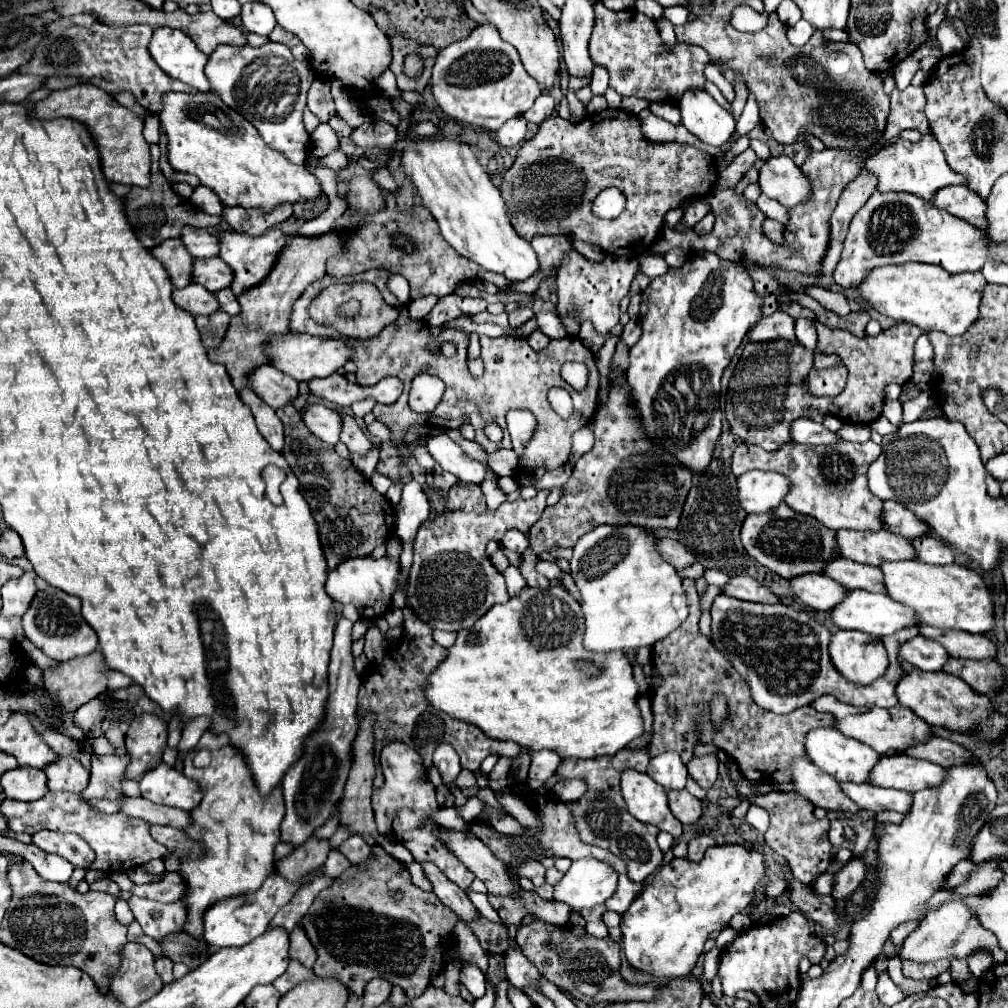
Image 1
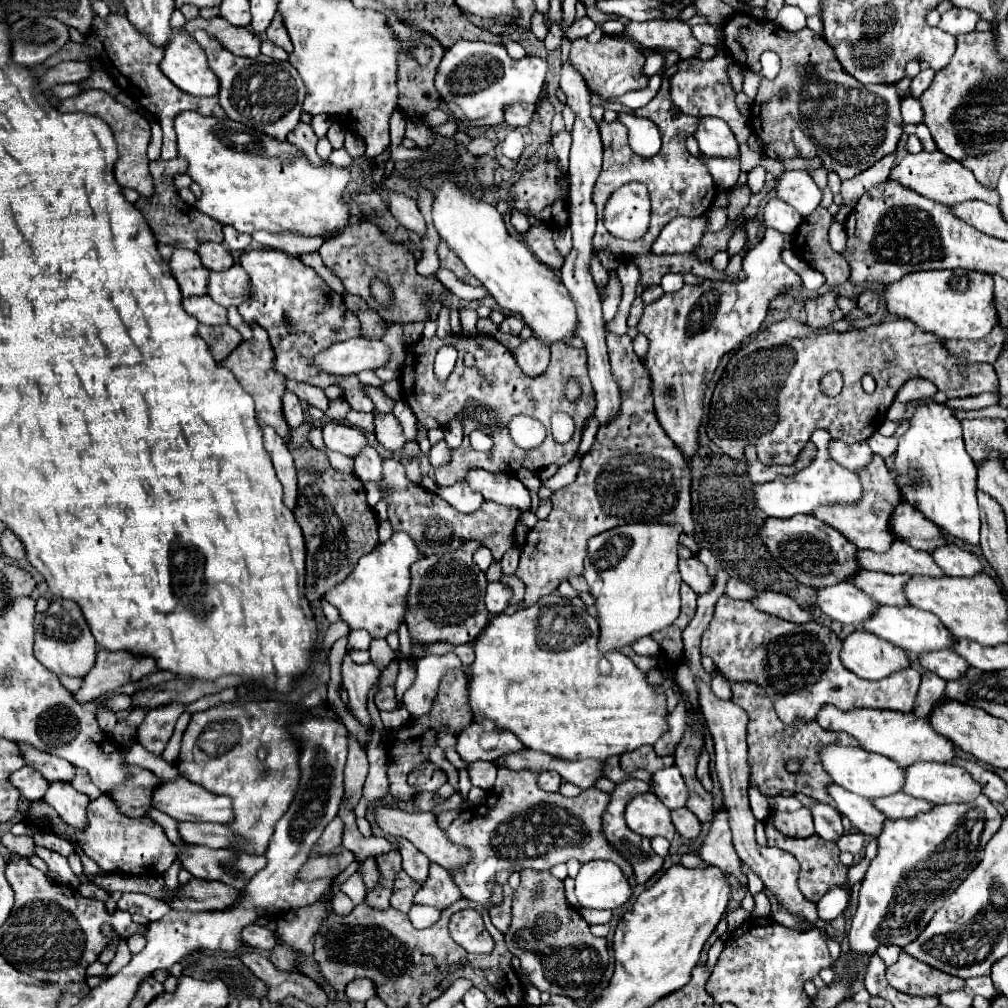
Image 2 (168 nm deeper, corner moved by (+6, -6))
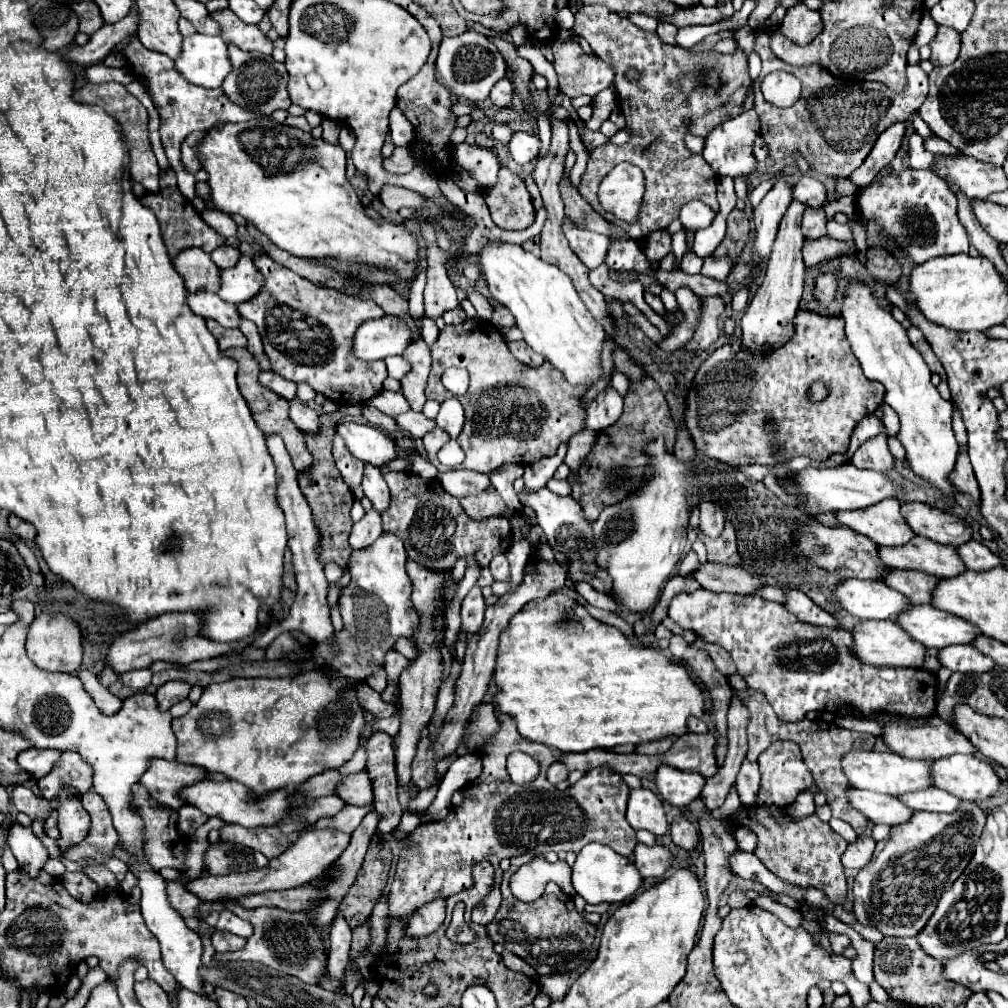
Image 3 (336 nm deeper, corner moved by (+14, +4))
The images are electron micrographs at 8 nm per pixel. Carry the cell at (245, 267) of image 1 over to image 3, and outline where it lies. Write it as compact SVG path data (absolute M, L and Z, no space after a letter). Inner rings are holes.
M258 254L252 260L266 282L250 302L238 304L238 312L258 326L272 370L296 384L304 382L312 386L334 402L348 402L350 398L366 402L378 394L388 376L384 362L376 360L366 364L354 358L350 344L356 328L366 320L382 318L382 310L370 300L356 300L318 282L310 282L274 262L268 254Z

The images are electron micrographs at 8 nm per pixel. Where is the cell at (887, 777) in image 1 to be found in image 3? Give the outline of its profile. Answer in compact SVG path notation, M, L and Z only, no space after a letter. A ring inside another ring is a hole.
M968 754L930 760L930 778L934 788L942 788L956 798L974 802L990 798L1000 786L1000 778L992 766L978 756Z

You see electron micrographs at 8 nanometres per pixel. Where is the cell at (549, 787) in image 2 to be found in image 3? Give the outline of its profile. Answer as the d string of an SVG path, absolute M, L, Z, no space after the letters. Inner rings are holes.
M554 762L554 764L548 768L546 778L548 778L548 782L558 784L558 782L562 782L562 780L566 780L566 778L568 778L568 770L566 770L560 762Z

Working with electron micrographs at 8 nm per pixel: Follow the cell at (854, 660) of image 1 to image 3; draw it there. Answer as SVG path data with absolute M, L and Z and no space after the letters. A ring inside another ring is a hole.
M864 620L852 630L854 656L870 666L922 666L926 648L912 640L894 620Z

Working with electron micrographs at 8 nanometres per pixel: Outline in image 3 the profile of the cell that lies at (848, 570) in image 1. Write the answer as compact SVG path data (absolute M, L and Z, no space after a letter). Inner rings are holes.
M890 568L884 574L882 582L886 582L886 586L898 590L900 594L906 594L906 598L910 598L912 604L930 604L930 594L932 594L938 578L934 578L930 574L922 574L918 570Z

